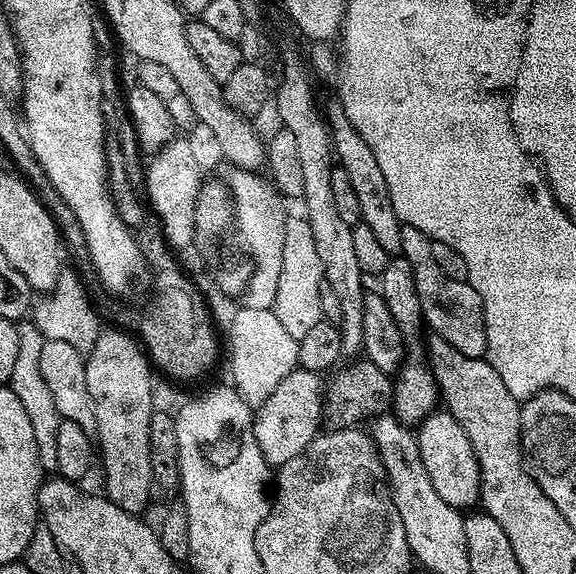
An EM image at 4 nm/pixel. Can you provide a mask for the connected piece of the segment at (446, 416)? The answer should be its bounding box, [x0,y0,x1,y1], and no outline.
[417,408,479,512]

